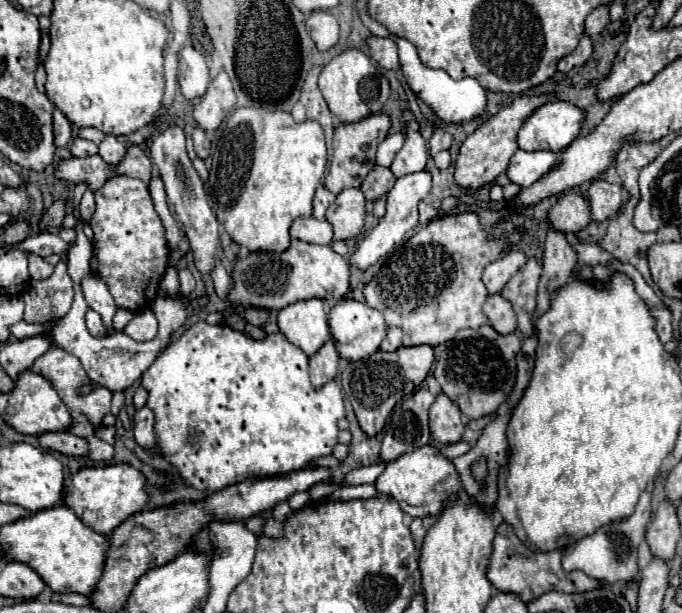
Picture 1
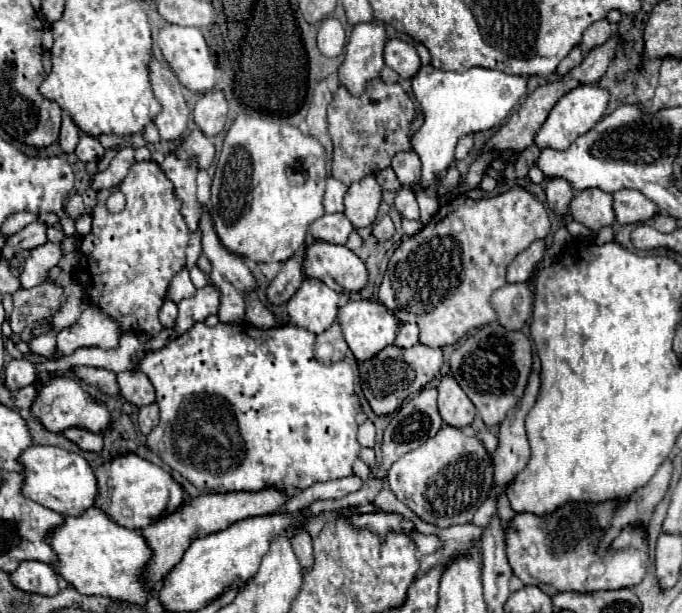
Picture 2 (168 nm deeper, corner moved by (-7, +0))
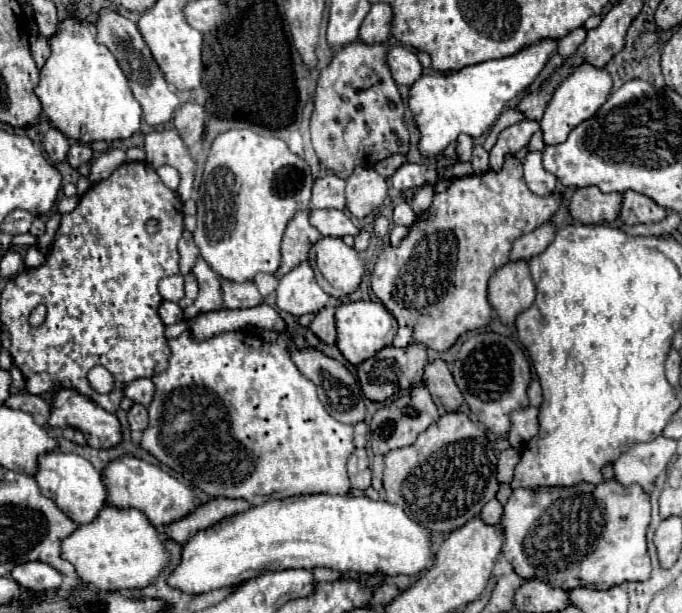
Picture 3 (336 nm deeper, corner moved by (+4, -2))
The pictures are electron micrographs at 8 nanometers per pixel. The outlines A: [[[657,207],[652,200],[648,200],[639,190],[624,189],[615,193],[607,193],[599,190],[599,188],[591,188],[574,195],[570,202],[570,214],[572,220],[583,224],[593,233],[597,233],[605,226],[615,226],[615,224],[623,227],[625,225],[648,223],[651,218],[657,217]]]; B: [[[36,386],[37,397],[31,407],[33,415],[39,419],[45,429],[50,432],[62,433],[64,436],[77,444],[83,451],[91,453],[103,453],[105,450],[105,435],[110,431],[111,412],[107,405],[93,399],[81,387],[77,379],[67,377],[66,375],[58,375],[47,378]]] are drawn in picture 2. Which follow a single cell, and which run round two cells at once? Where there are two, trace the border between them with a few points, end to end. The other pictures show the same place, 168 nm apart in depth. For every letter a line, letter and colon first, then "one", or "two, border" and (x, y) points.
A: two, border (612, 193), (613, 208), (616, 223)
B: two, border (61, 432), (67, 427), (83, 427), (102, 435)

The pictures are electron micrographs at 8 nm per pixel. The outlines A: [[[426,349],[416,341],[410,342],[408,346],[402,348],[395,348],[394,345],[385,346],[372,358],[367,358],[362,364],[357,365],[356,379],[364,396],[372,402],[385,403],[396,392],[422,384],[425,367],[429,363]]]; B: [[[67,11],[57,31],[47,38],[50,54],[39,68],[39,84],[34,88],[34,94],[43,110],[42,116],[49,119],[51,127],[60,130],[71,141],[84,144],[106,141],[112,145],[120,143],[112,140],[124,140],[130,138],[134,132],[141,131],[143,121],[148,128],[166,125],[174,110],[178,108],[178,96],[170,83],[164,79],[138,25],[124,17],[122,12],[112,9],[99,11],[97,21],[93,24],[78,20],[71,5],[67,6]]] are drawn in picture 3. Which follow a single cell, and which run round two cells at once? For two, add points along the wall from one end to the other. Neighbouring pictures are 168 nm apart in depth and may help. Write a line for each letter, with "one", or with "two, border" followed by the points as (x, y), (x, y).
A: one
B: two, border (95, 23), (96, 40), (115, 57), (133, 97), (142, 110), (143, 120)

